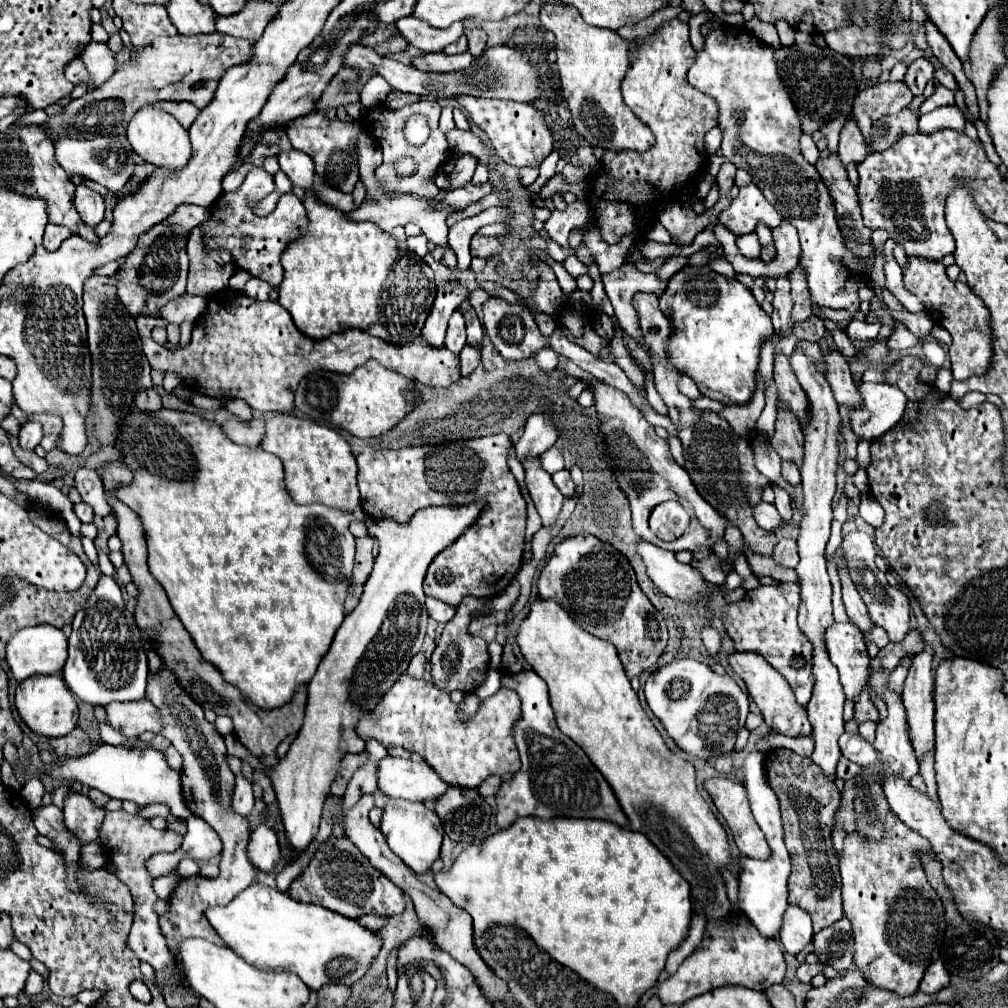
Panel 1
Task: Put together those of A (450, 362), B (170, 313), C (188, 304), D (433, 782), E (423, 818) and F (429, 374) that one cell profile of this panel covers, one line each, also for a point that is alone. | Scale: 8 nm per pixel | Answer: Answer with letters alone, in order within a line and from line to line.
A F
B C
D
E

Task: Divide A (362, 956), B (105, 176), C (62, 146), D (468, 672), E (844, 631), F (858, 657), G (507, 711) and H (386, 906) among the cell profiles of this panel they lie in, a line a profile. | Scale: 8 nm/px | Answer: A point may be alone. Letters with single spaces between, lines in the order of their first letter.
A
B C
D
E F
G
H

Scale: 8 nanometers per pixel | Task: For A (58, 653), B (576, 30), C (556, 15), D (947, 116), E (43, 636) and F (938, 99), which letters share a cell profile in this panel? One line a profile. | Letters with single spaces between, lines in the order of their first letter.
A E
B C
D
F

